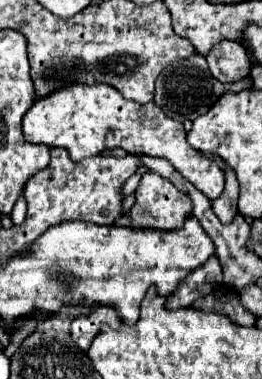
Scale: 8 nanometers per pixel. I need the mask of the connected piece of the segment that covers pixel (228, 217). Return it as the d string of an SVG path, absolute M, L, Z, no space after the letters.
M221 160L219 164L223 168L223 172L227 172L227 182L225 182L225 190L223 194L213 200L213 212L217 214L217 218L223 224L229 224L233 220L233 216L237 214L237 196L239 196L239 184L235 178L235 172L229 168L229 164L225 164L225 160Z

